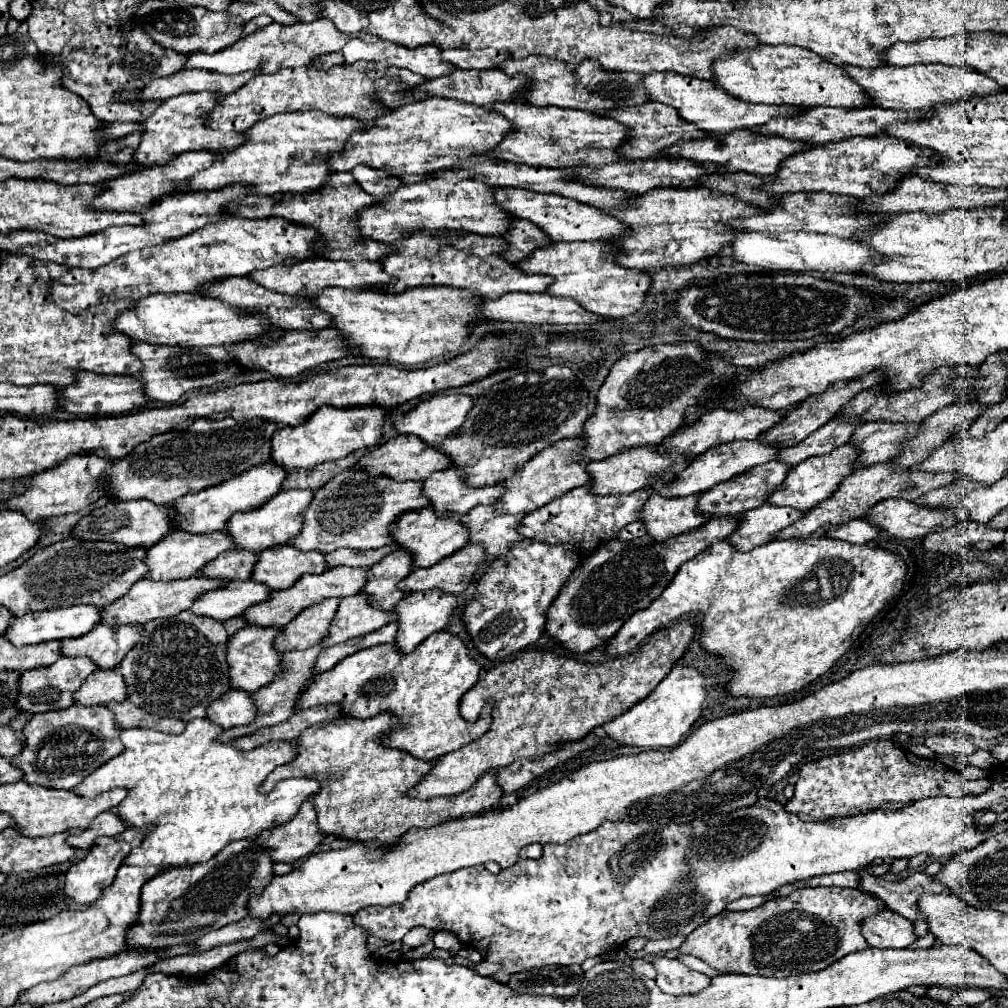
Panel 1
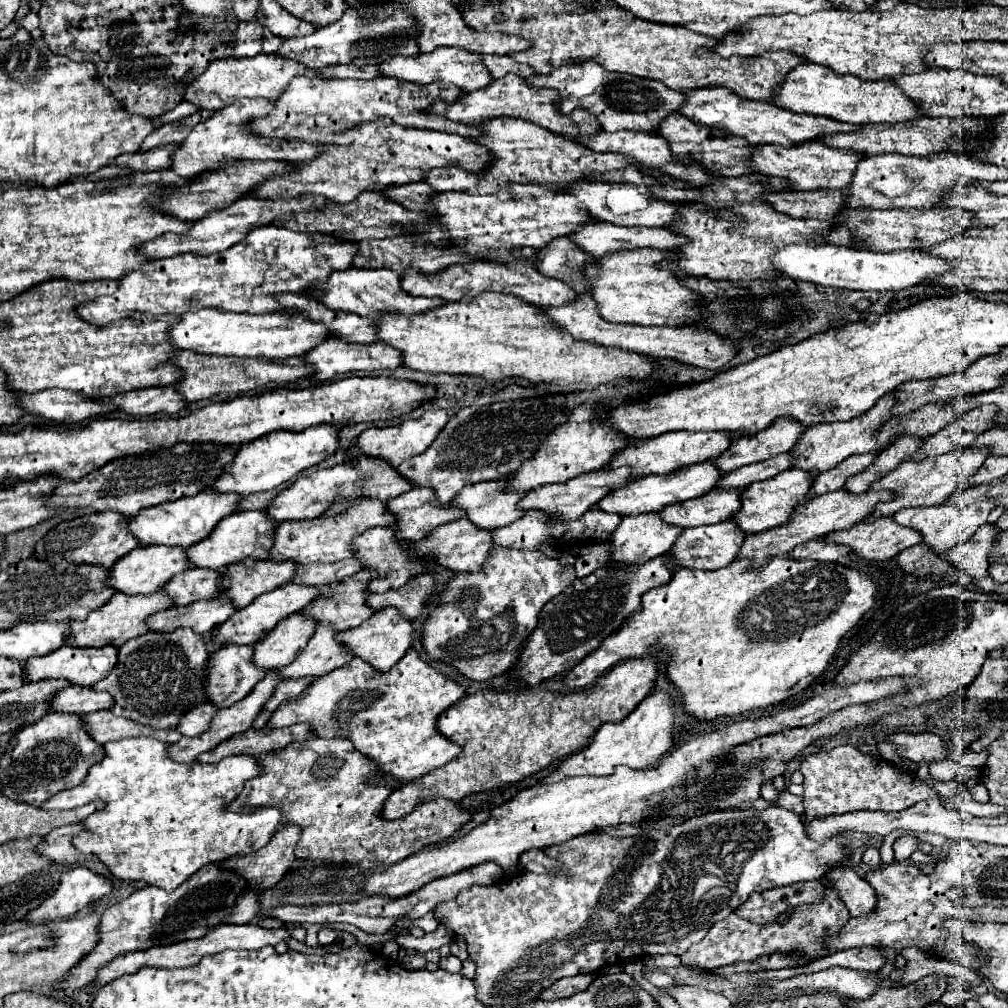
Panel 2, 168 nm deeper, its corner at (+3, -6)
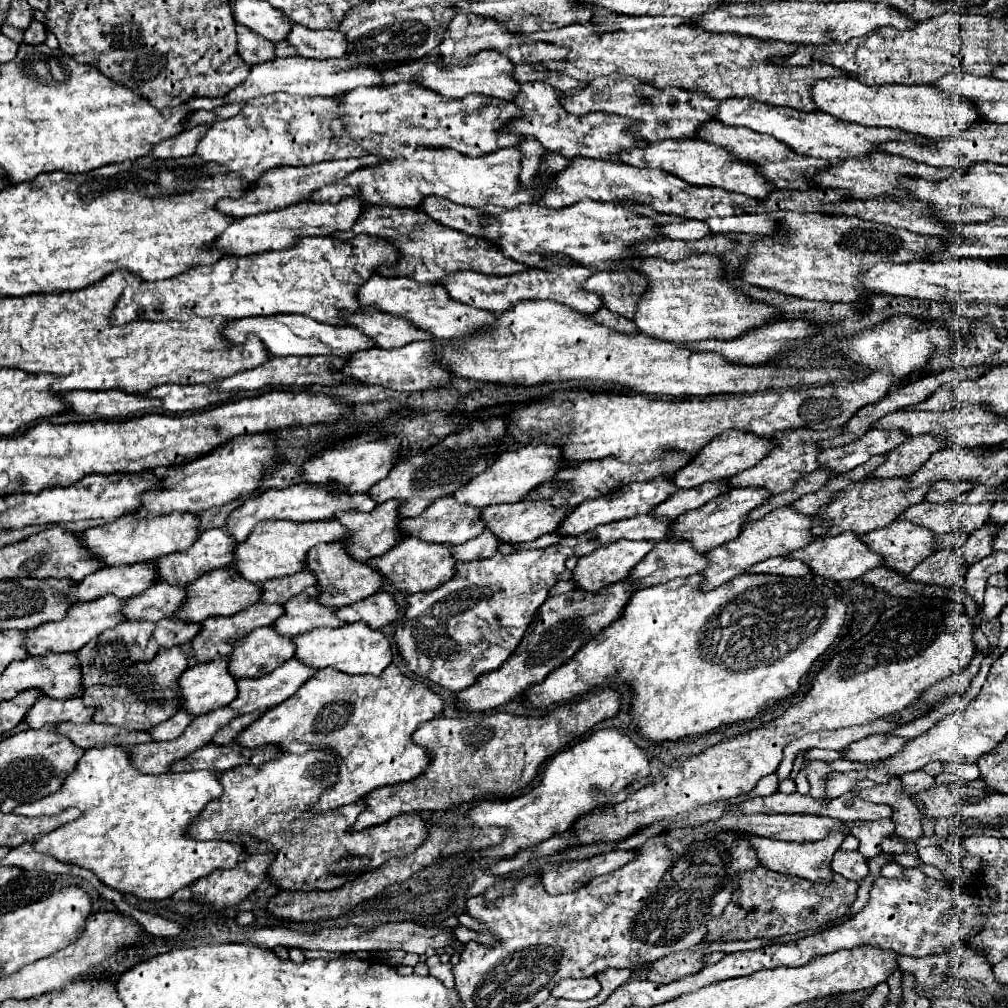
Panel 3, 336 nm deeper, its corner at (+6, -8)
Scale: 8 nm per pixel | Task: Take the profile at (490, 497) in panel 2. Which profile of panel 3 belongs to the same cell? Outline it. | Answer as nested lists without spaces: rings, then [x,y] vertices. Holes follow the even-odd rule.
[[[453,495],[437,499],[419,517],[403,519],[401,525],[407,535],[415,535],[415,537],[419,537],[423,541],[431,541],[431,543],[451,543],[451,545],[461,545],[469,539],[475,539],[485,529],[485,523],[481,521],[481,509],[459,503]]]

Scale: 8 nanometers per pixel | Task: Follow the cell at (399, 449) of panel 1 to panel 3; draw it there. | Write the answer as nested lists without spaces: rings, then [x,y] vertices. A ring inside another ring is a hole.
[[[299,483],[299,485],[291,485],[287,489],[281,489],[281,491],[269,489],[269,491],[261,493],[259,497],[249,497],[237,511],[233,511],[229,515],[227,527],[237,541],[243,541],[253,531],[253,527],[263,521],[273,521],[273,519],[297,521],[297,523],[299,521],[329,521],[335,517],[337,511],[373,511],[375,507],[377,507],[377,503],[371,499],[369,493],[351,495],[351,493],[333,491],[323,485],[315,485],[315,483]]]

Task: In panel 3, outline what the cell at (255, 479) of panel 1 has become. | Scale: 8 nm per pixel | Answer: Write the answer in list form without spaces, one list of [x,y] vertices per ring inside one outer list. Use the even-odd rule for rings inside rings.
[[[167,513],[167,515],[149,515],[149,517],[135,517],[135,515],[123,515],[123,519],[117,519],[113,523],[105,523],[93,529],[87,529],[79,533],[83,543],[91,547],[95,555],[99,555],[105,565],[123,565],[123,563],[139,563],[139,561],[151,561],[159,559],[173,551],[187,551],[195,543],[199,533],[201,517],[197,513]]]

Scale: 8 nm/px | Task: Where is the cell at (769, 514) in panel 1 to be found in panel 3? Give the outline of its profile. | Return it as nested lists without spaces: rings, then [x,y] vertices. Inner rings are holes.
[[[663,539],[655,543],[653,551],[631,571],[631,583],[637,583],[639,589],[667,583],[677,577],[689,577],[703,573],[709,567],[709,557],[695,551],[687,539]]]

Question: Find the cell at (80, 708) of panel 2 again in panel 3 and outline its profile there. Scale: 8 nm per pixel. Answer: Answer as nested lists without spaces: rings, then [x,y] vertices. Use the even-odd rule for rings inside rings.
[[[47,695],[39,697],[37,703],[29,709],[25,721],[29,723],[31,729],[39,729],[45,723],[89,723],[91,715],[95,713],[95,707],[83,705],[79,697],[69,697],[69,699],[51,699]]]

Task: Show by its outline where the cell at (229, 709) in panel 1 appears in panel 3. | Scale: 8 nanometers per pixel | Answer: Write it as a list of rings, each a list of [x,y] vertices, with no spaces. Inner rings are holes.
[[[181,709],[181,711],[177,711],[167,723],[159,723],[157,727],[149,729],[149,733],[151,733],[153,739],[157,739],[157,741],[173,741],[173,739],[177,739],[179,735],[183,735],[183,731],[189,727],[191,719],[193,719],[193,715]]]

